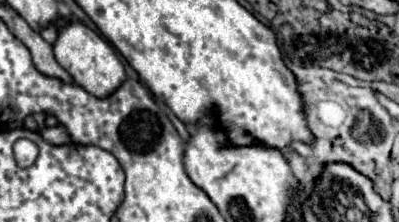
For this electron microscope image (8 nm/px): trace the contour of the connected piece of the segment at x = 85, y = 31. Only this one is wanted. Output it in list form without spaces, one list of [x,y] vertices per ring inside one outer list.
[[[71,21],[59,29],[57,41],[53,45],[53,53],[59,65],[73,77],[73,81],[95,97],[111,95],[125,79],[125,69],[115,49],[105,39],[101,39],[93,29],[81,25],[79,21]]]

